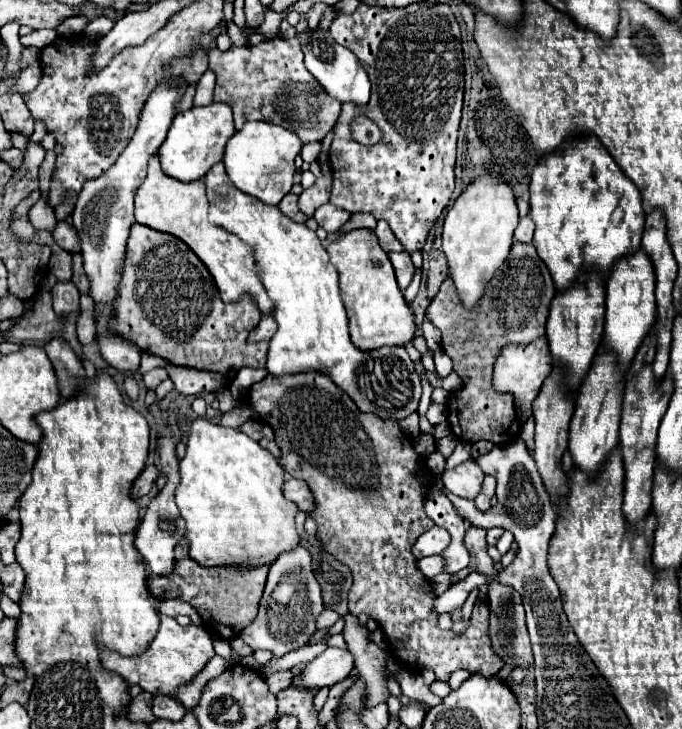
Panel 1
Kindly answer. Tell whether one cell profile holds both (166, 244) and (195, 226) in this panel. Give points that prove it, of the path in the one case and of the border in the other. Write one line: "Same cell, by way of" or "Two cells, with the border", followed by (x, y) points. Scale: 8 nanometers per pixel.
Two cells, with the border (137, 222), (156, 231), (169, 233), (181, 239), (194, 251), (198, 259), (204, 263), (214, 279)

